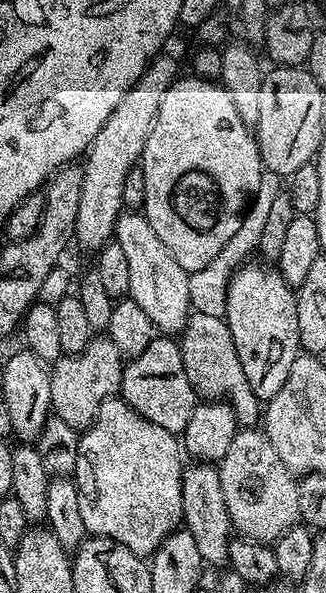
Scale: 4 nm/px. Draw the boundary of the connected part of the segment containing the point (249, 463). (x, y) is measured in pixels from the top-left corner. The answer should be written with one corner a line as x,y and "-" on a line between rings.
240,429
236,437
232,437
232,446
228,453
217,464
220,483
224,488
224,501
228,504
228,513
233,530
239,536
257,539
259,543
273,544
284,532
295,526
300,519
300,493
298,479
289,467
284,465
280,454
269,436
262,429

